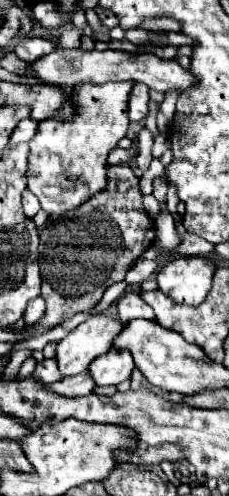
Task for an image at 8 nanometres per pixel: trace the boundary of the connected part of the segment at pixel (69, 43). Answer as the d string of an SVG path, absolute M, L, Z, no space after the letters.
M67 27L55 41L55 49L77 49L79 43L81 43L81 31L75 27Z

